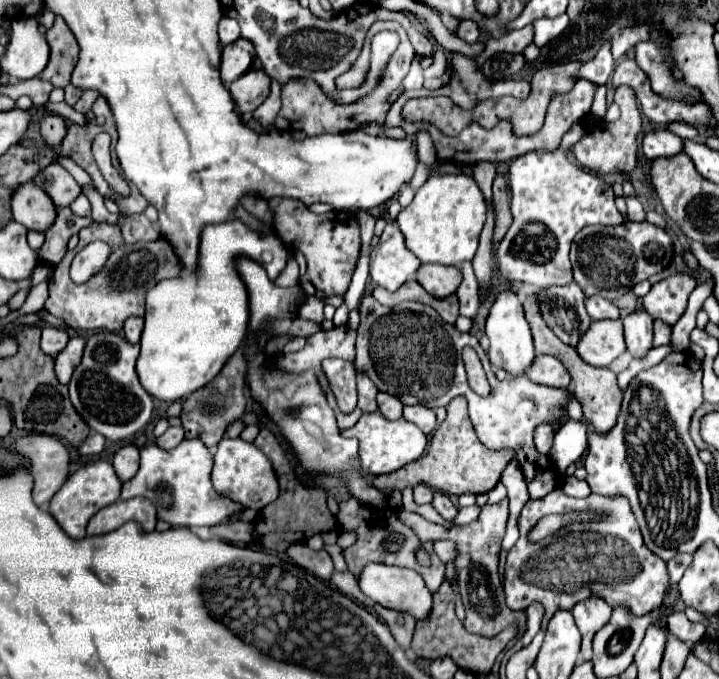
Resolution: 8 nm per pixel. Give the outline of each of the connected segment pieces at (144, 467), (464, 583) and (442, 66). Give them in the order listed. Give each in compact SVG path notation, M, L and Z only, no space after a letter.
M200 438L182 440L170 452L160 450L156 444L144 446L140 450L140 470L138 474L122 484L122 500L136 496L148 498L158 512L158 518L172 526L194 528L194 526L216 526L226 522L234 512L242 512L244 506L220 496L210 482L212 452L204 446Z
M502 500L498 504L492 506L482 506L480 516L464 526L452 526L452 528L444 528L442 524L434 524L428 522L426 518L422 518L416 512L400 512L400 520L408 526L412 526L412 530L416 530L418 538L422 542L428 540L452 540L456 544L456 582L458 582L458 590L460 590L460 598L462 604L466 608L466 620L464 620L464 628L472 634L480 634L486 638L496 636L498 632L502 632L506 626L510 624L518 624L520 628L526 626L526 612L522 610L510 610L504 602L504 588L500 582L500 572L498 572L498 554L500 554L500 544L504 538L504 530L506 530L506 520L508 520L508 500Z
M442 50L434 53L434 62L431 66L424 70L424 78L440 77L448 70L448 62L446 62L446 54Z

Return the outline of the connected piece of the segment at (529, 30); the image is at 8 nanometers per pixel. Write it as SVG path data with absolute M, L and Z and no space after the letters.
M526 26L522 30L512 30L508 36L500 38L500 40L488 40L486 50L476 56L475 61L478 67L481 68L484 62L492 57L494 52L520 54L520 52L524 52L524 48L528 44L532 44L532 40L534 40L534 26Z

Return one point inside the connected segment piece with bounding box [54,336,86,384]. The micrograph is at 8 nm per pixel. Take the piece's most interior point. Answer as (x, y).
(69, 358)

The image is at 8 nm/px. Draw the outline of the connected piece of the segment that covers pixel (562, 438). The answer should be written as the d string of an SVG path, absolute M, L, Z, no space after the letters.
M566 418L562 422L560 432L554 436L554 444L548 456L554 460L560 474L564 474L572 462L580 460L586 448L588 448L588 426L580 420Z

